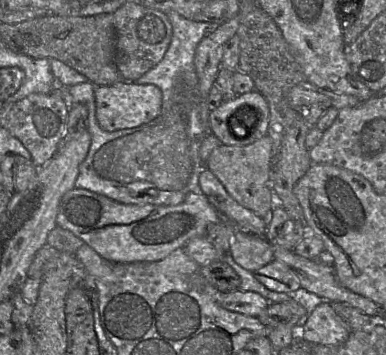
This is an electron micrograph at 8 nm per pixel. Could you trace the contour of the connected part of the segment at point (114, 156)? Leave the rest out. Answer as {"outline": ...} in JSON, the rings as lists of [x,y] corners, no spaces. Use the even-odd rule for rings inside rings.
{"outline":[[[176,11],[165,13],[172,25],[172,38],[162,60],[135,83],[154,84],[162,91],[160,114],[135,128],[113,132],[103,130],[96,119],[95,88],[91,82],[65,87],[70,104],[82,103],[88,108],[86,129],[91,135],[88,154],[79,167],[75,187],[106,196],[129,205],[181,204],[190,192],[200,193],[198,178],[205,168],[199,155],[200,146],[209,131],[209,110],[199,91],[194,65],[200,41],[218,25],[187,19]]]}

